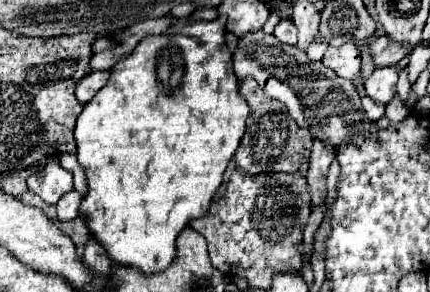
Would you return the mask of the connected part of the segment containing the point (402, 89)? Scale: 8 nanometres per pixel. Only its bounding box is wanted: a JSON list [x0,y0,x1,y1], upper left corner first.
[397,69,411,111]

